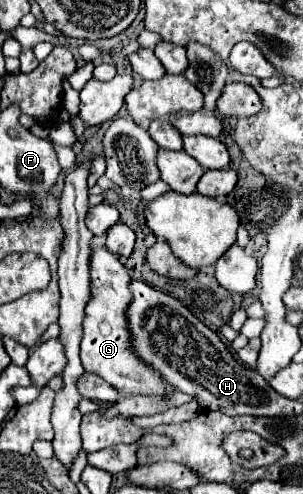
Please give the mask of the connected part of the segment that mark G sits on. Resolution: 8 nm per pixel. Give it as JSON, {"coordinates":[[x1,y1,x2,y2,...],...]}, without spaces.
{"coordinates":[[93,247,91,259,89,259,89,279,91,279,91,297,85,307,85,319,83,319,83,339,81,339,81,361,85,371,93,371,101,375,107,383,111,383,123,397,129,395,165,395,171,391,161,377,155,373,153,367,147,367,141,363,133,353,129,345,129,333,125,323,125,307,129,305,129,273,119,263,119,259,101,247]]}

